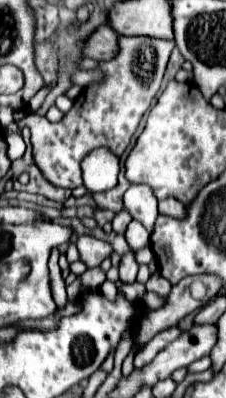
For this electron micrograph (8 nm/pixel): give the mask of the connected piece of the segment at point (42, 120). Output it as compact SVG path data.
M120 37L120 55L116 55L116 59L108 63L96 63L92 59L82 61L82 69L100 67L106 73L106 81L86 87L62 121L50 123L45 116L30 112L17 122L20 128L28 127L32 131L34 159L50 183L68 189L76 187L80 161L98 147L106 147L118 157L124 153L142 115L150 109L150 103L160 89L172 49L174 43L160 39Z

